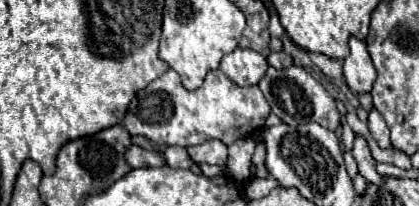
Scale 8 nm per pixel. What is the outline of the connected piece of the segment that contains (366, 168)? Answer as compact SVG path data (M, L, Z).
M355 138L355 146L353 146L351 154L353 154L353 158L357 160L357 164L359 164L359 174L367 180L367 184L383 186L385 178L377 172L375 160L373 160L373 156L371 156L371 152L369 152L369 146L367 146L367 142L365 142L363 138Z

